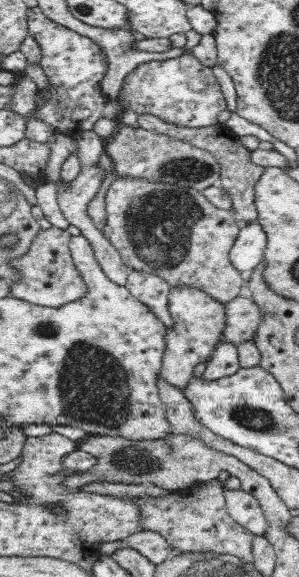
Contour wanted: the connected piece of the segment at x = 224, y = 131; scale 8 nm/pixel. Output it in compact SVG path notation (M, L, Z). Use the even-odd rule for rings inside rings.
M143 112L137 114L137 125L141 128L148 129L156 134L173 136L174 138L185 140L198 148L211 151L215 160L221 167L220 182L218 186L222 188L229 198L231 198L232 211L236 216L236 221L243 227L258 222L258 211L255 206L255 185L257 181L265 174L266 169L256 165L252 159L252 151L247 149L241 143L241 138L226 125L213 124L211 127L189 127L181 126L151 113Z

